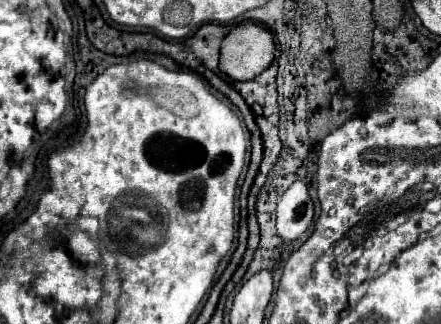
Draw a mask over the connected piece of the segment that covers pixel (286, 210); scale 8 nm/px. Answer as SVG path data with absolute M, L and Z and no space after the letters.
M296 180L276 208L276 232L282 240L298 240L314 220L314 204L304 180Z

